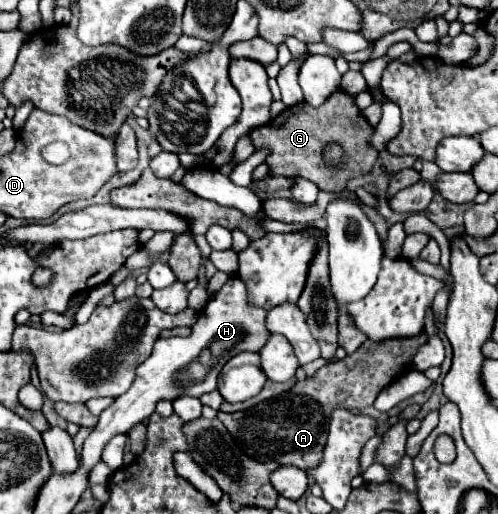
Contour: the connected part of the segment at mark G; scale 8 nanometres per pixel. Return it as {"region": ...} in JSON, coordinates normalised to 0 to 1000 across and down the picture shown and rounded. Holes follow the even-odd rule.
{"region":[[[679,175],[639,210],[610,206],[610,198],[574,210],[538,241],[510,249],[506,276],[514,288],[538,284],[546,292],[546,300],[534,307],[534,319],[542,323],[542,342],[602,342],[631,354],[643,370],[683,374],[695,366],[695,354],[703,346],[739,339],[747,331],[759,307],[759,296],[735,280],[747,257],[751,249],[727,226],[711,191]],[[659,280],[683,280],[691,292],[691,307],[679,327],[659,323],[647,311],[647,296]]]}

